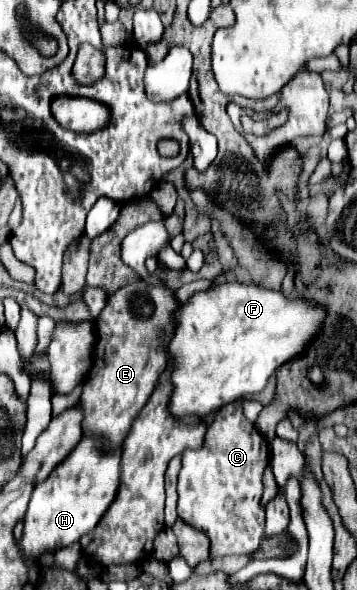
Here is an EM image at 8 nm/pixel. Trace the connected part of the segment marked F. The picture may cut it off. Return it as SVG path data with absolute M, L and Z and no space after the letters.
M226 281L212 289L194 293L188 303L180 303L174 313L174 333L168 341L168 369L172 381L172 395L168 411L174 417L196 415L208 419L216 409L250 393L264 389L268 377L292 357L304 353L312 337L320 333L324 309L312 301L288 299L282 291L262 289L254 283Z

